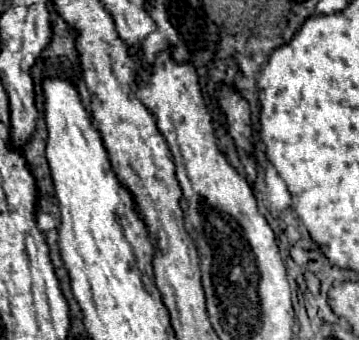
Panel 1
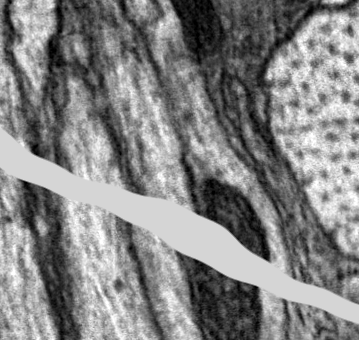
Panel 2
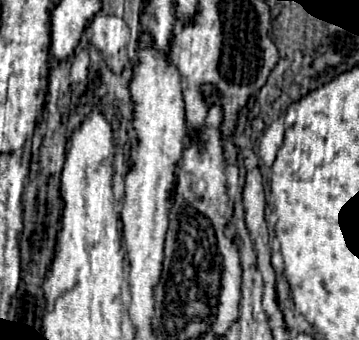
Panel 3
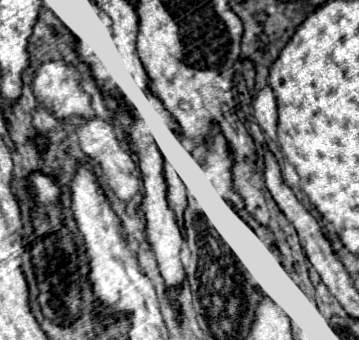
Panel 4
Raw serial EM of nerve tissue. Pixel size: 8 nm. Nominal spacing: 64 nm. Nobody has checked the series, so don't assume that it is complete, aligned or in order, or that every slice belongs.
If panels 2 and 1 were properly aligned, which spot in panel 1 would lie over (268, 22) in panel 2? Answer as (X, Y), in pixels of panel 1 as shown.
(265, 28)

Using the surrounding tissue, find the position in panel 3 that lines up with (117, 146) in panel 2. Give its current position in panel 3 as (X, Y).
(118, 136)

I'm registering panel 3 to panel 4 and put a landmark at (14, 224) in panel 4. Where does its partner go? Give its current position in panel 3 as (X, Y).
(15, 161)

